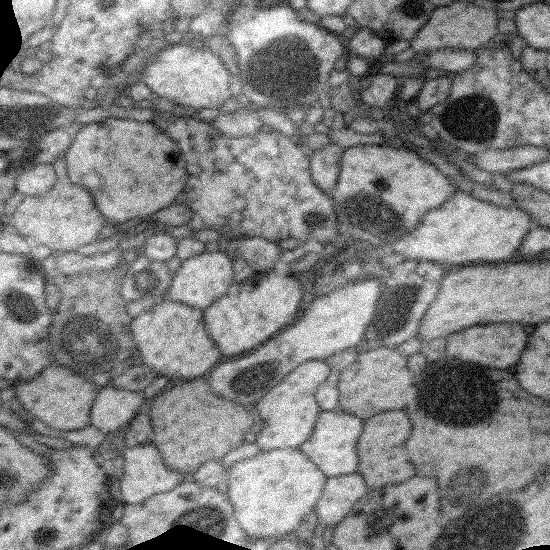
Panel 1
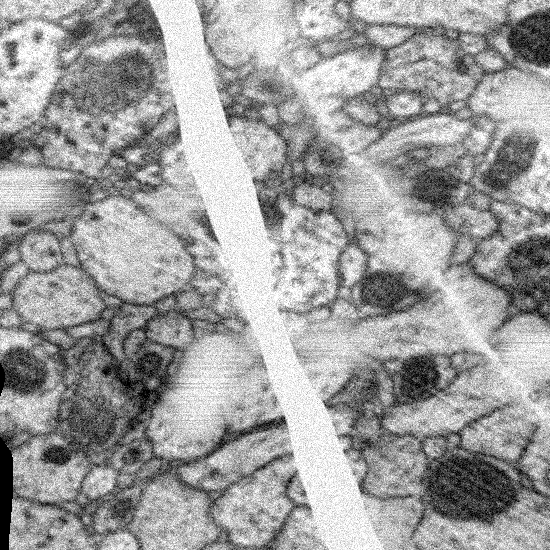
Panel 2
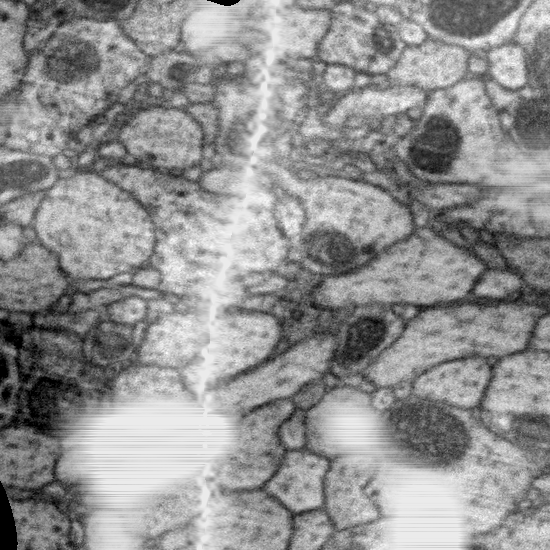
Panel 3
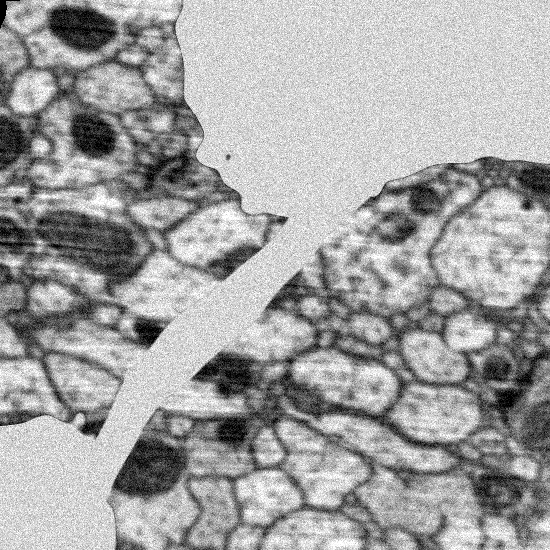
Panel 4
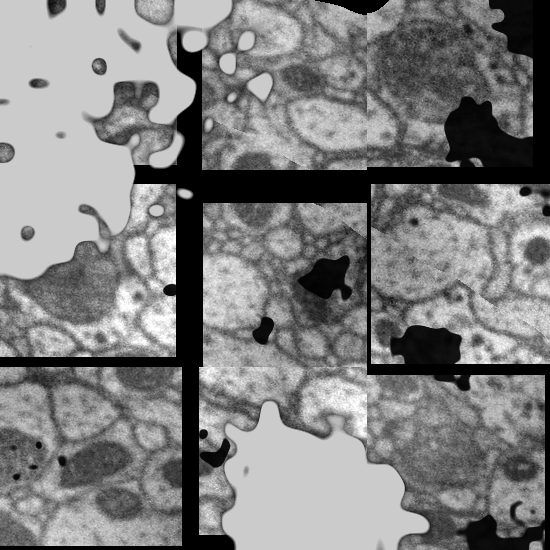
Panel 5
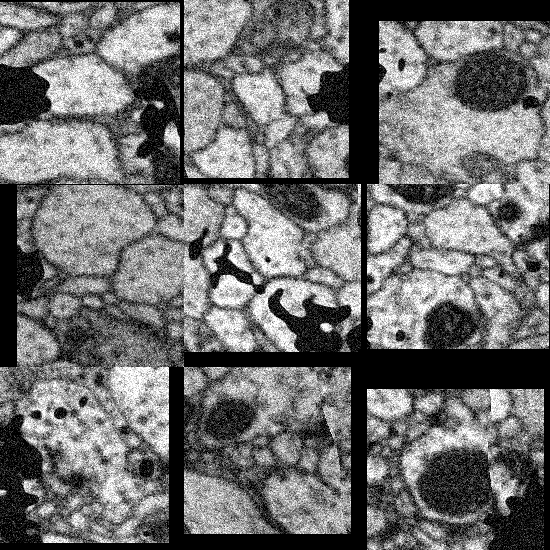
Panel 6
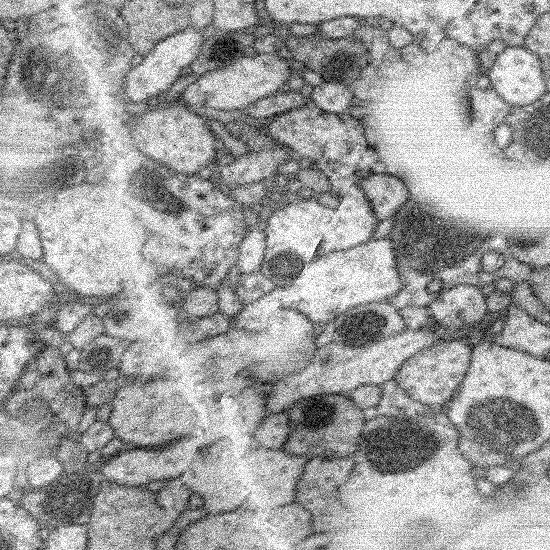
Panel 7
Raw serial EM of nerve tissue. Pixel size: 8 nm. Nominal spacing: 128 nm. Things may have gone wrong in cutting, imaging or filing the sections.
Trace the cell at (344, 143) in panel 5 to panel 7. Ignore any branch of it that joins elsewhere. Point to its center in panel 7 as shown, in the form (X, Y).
(232, 89)

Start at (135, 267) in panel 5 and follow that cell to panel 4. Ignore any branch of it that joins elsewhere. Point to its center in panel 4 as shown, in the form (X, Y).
(158, 214)

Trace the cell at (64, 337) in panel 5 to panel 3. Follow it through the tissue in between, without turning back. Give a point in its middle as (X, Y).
(493, 284)

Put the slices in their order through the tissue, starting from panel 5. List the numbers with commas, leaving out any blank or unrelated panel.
5, 7, 4, 2, 3, 1, 6

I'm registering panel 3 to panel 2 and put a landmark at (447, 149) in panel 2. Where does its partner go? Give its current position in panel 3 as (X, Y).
(375, 123)

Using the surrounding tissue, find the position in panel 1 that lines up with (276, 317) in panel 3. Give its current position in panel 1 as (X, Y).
(303, 281)

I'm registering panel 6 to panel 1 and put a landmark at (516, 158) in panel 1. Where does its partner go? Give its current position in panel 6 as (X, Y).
(46, 17)

